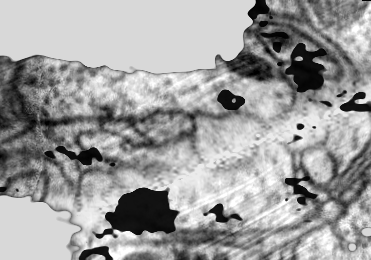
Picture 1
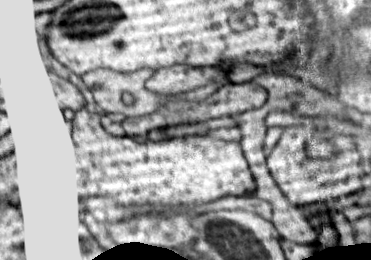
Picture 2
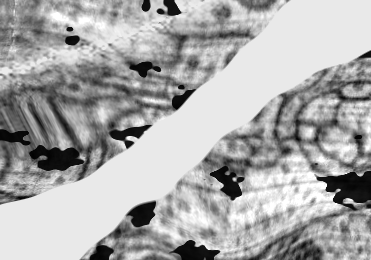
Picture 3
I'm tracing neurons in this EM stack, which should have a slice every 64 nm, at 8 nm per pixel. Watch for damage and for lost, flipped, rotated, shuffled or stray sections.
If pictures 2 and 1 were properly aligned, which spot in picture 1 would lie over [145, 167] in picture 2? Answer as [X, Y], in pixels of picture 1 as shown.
[213, 199]

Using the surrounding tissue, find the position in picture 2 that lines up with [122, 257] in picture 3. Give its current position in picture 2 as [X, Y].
[259, 218]

